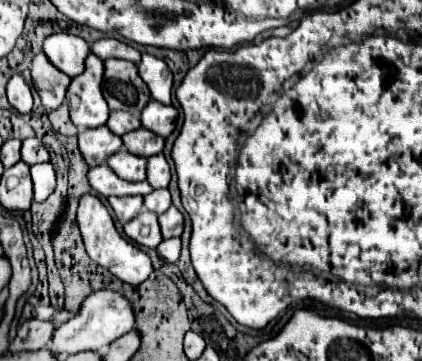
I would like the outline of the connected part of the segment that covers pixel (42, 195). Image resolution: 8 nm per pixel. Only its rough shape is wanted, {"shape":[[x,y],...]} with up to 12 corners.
{"shape":[[51,162],[35,164],[33,202],[43,202],[55,190]]}

